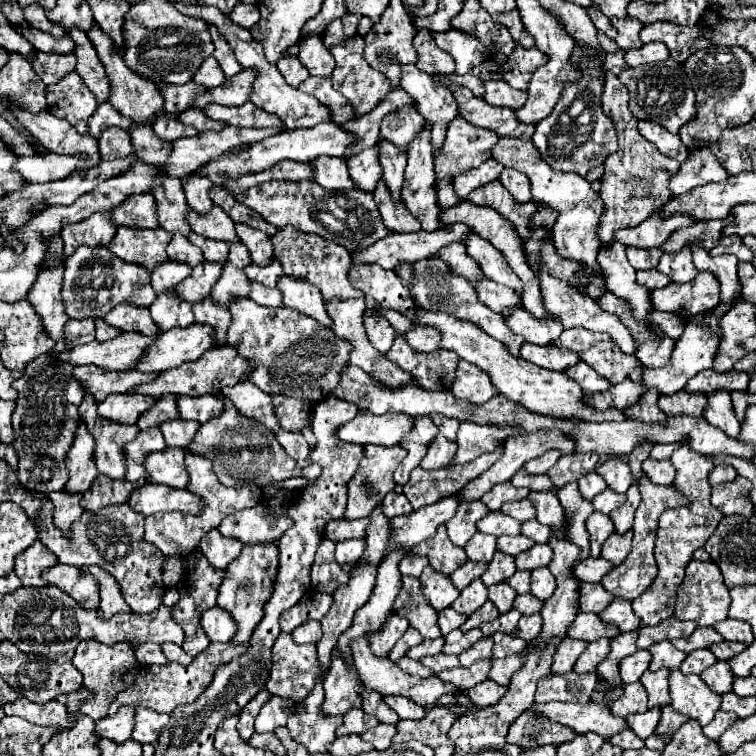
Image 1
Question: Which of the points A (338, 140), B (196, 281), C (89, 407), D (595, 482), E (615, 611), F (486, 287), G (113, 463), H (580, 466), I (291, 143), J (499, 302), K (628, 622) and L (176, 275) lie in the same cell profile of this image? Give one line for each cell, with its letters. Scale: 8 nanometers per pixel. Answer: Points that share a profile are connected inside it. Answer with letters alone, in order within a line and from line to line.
A I
B
C G
D
E K
F J
H
L

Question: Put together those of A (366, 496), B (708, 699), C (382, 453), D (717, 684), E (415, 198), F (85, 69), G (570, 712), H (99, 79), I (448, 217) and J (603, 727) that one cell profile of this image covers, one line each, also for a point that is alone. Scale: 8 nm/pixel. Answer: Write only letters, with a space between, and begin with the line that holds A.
A C
B
D
E
F H
G J
I

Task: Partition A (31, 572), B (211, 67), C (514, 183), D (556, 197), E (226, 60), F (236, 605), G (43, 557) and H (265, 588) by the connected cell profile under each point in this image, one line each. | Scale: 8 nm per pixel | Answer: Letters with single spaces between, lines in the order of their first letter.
A G
B
C
D
E
F H

